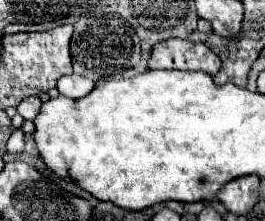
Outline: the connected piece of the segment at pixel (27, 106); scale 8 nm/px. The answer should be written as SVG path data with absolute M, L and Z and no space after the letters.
M27 98L17 106L17 112L25 118L25 120L33 120L39 114L41 108L41 100L39 98Z

